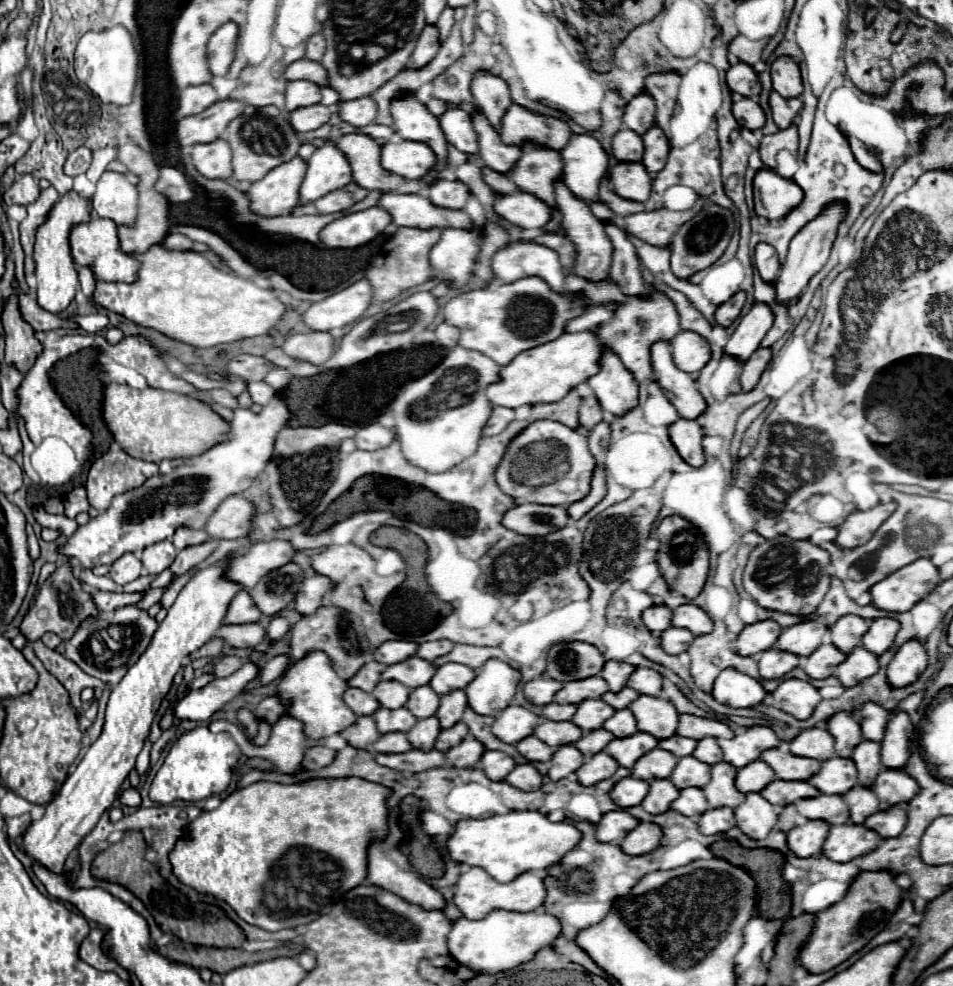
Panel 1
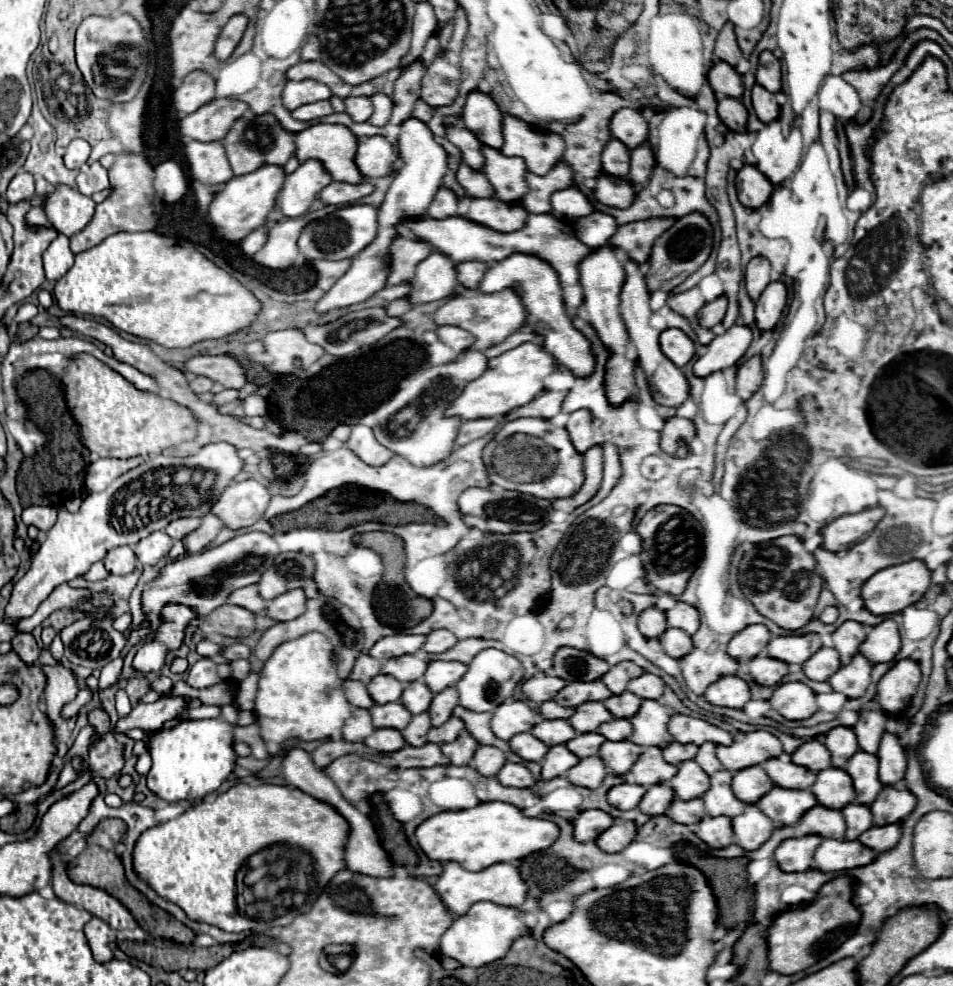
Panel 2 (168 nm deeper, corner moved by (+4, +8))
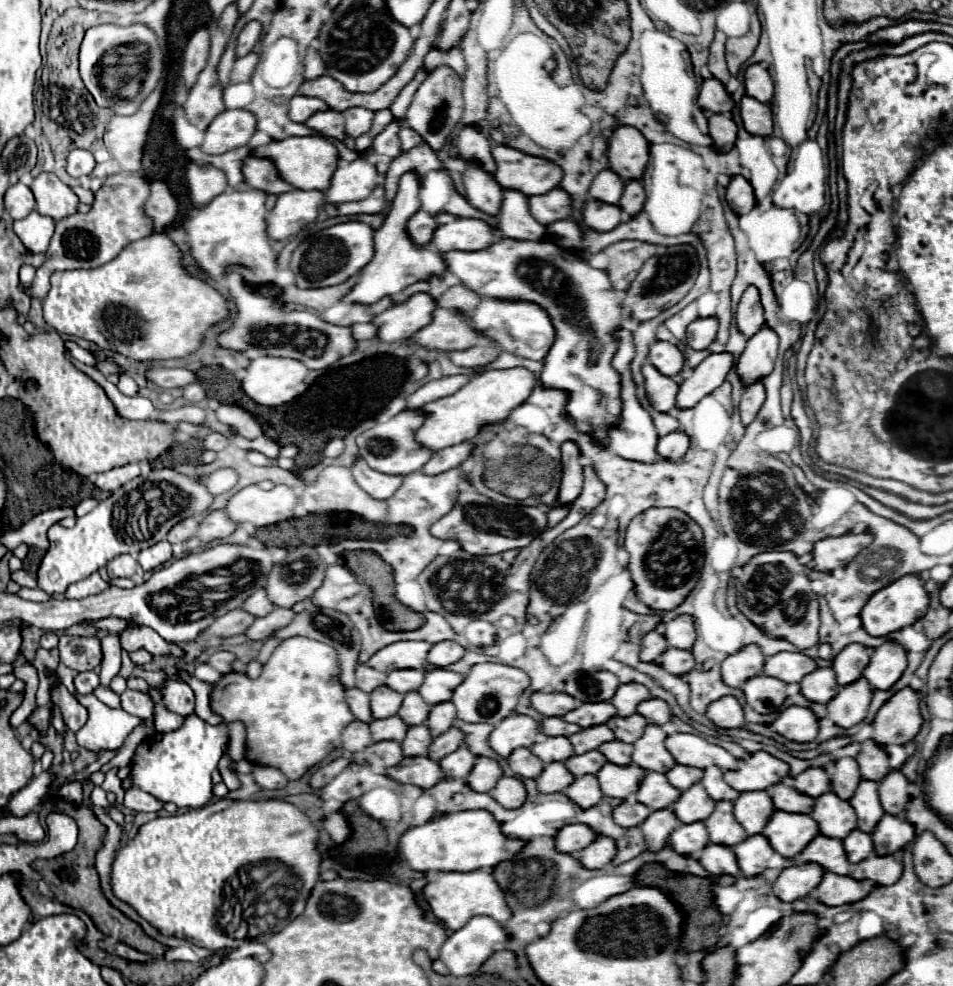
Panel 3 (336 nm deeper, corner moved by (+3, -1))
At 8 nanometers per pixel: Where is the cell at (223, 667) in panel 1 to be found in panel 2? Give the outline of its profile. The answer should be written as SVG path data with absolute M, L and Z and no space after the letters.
M202 657L192 669L190 675L186 679L186 683L194 689L204 689L204 687L212 687L220 681L220 677L216 675L216 663L212 659Z

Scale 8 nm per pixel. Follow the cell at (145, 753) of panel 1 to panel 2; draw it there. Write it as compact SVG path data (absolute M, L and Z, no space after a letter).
M119 689L115 695L116 709L119 717L126 716L131 711L131 704L124 689Z

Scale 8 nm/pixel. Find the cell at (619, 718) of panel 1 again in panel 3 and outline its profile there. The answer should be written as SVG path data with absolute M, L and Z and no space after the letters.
M613 740L613 742L605 742L603 746L599 746L599 752L607 758L607 762L613 762L617 766L629 766L633 746L627 746L625 742L619 742L619 740Z

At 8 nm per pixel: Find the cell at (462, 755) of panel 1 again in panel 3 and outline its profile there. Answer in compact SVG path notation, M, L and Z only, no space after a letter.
M459 746L459 750L451 752L439 764L449 778L467 778L467 774L475 766L475 754L471 754L471 750L467 750L467 746Z

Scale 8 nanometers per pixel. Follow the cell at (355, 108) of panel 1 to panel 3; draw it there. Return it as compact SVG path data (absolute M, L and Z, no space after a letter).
M351 108L351 110L345 110L343 116L345 116L347 136L351 138L359 138L361 134L367 134L373 122L373 112L367 108Z

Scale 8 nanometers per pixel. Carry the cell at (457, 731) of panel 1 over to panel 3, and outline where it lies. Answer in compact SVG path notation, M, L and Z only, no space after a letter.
M449 728L441 736L437 736L431 746L429 746L429 758L431 760L441 760L443 756L455 752L463 744L463 732L459 728Z

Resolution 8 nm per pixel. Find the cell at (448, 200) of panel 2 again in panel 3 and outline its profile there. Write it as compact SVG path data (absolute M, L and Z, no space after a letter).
M417 212L409 218L409 222L405 224L405 230L407 230L407 236L411 238L411 242L415 246L425 246L429 240L431 240L431 234L433 230L437 228L437 222L431 214L427 212Z

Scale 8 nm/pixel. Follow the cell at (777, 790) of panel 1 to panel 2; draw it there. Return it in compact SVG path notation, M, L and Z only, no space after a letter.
M774 785L770 793L758 799L758 807L776 823L776 825L794 825L798 817L818 801L808 789L782 789Z

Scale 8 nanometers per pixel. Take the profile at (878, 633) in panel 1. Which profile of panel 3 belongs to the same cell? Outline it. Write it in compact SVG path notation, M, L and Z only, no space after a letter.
M885 642L875 650L863 678L873 690L889 690L907 668L907 652L897 642Z

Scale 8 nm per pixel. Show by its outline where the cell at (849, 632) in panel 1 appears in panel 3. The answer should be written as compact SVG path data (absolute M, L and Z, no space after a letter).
M845 646L835 658L833 658L833 670L837 674L837 684L847 686L861 678L863 668L869 664L873 656L873 650L867 650L863 646Z

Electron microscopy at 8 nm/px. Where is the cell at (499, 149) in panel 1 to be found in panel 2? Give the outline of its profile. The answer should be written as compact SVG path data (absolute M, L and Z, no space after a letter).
M482 145L484 153L484 173L496 189L496 197L502 201L518 201L526 193L526 163L522 157L508 157L500 149Z

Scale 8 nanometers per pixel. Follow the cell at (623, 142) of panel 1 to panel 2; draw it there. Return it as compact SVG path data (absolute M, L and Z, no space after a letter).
M612 137L602 153L602 171L614 177L624 177L630 171L630 149Z

